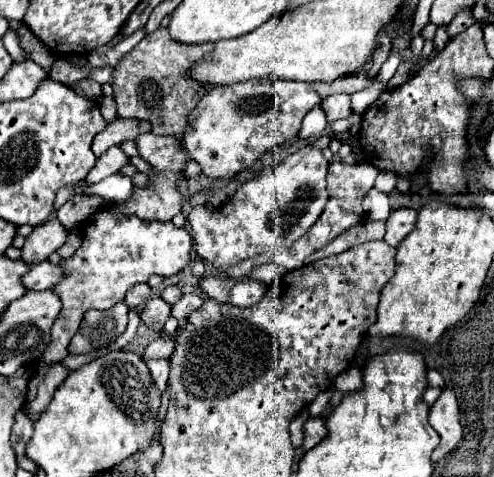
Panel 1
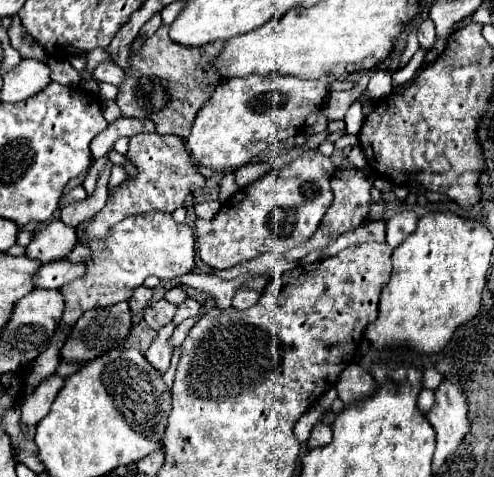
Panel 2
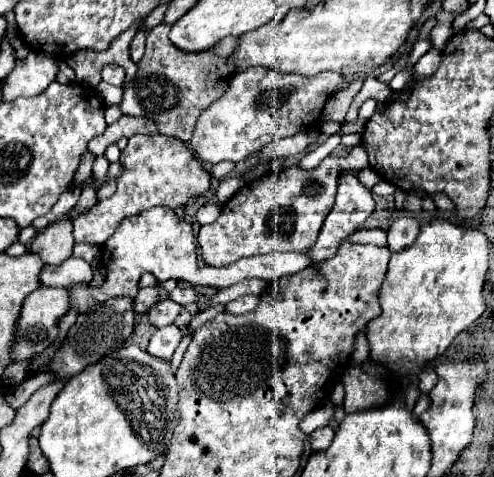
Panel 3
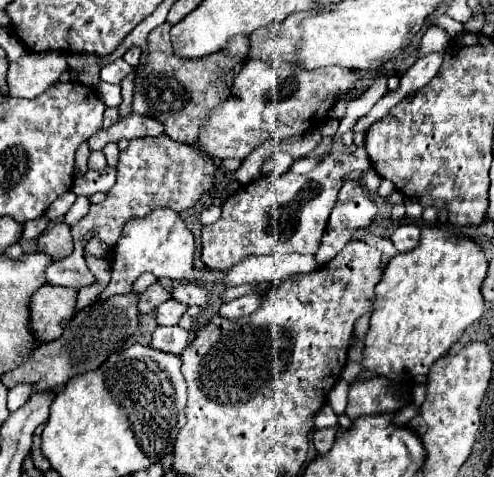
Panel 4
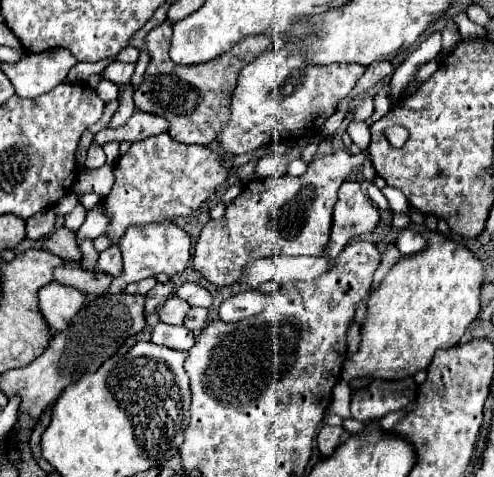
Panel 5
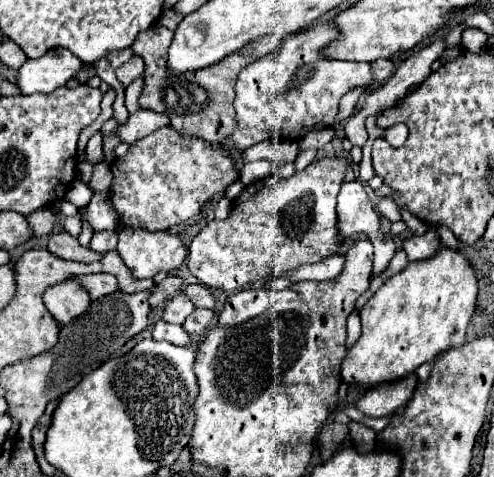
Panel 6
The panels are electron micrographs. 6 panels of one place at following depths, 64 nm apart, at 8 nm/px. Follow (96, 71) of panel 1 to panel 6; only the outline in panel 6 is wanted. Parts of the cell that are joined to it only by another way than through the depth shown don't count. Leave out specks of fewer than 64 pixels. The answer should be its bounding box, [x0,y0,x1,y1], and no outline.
[116,56,144,86]

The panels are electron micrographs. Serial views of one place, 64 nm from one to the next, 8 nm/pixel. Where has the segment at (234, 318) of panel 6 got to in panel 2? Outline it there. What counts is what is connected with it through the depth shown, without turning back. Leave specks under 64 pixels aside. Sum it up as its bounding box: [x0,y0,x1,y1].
[232,288,260,310]

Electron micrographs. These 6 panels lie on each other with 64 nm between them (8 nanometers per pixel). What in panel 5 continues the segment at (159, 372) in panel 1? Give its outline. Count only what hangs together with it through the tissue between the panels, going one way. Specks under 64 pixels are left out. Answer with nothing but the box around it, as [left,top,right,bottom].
[152,322,194,352]

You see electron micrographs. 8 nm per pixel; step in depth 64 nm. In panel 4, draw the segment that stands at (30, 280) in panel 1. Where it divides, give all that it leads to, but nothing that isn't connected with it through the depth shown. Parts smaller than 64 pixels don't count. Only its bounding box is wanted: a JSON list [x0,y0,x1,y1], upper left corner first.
[46,240,94,290]

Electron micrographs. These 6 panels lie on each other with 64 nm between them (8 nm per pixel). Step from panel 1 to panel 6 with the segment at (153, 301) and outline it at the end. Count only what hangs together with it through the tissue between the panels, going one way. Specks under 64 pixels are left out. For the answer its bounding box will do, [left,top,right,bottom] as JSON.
[162,294,194,324]

